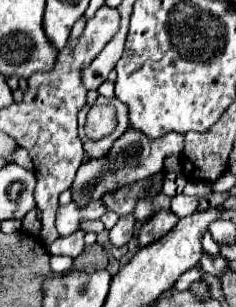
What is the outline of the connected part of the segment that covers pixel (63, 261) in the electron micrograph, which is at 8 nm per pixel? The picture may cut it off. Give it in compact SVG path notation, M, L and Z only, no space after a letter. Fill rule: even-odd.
M50 256L50 266L55 273L61 275L68 272L73 263L73 259L67 256Z

